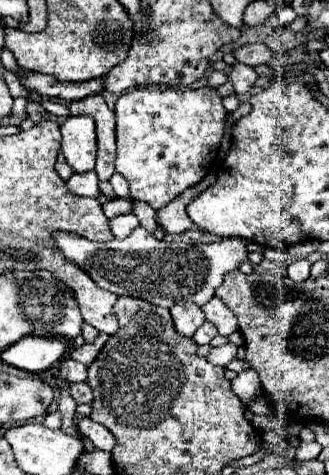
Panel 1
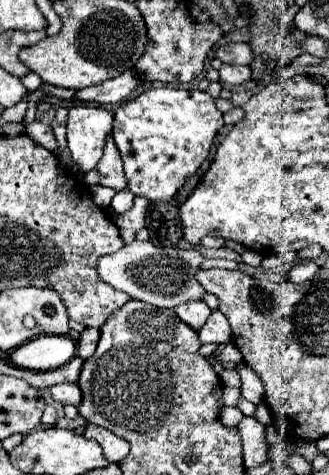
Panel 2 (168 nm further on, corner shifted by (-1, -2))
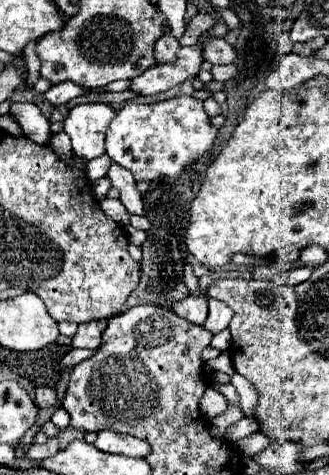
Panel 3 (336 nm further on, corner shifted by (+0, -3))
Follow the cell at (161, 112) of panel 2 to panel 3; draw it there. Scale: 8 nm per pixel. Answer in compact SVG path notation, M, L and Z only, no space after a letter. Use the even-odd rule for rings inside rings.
M177 95L157 103L129 101L117 111L107 129L107 155L133 173L133 179L155 181L179 177L179 173L207 153L217 139L217 127L211 123L203 101L193 95Z

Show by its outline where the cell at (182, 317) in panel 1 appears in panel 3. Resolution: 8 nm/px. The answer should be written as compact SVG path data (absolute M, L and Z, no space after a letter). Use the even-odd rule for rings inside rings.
M185 297L183 301L177 301L171 305L171 311L177 313L179 317L183 317L189 323L195 325L203 325L203 321L207 319L207 299L201 297Z

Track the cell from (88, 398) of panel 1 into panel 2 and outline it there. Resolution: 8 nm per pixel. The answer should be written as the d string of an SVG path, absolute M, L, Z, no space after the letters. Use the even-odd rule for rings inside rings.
M68 382L56 384L56 386L52 386L48 392L50 392L52 400L56 400L56 402L60 402L60 404L78 406L80 400L82 400L82 392L80 392L80 386L78 386L78 384L68 384Z

